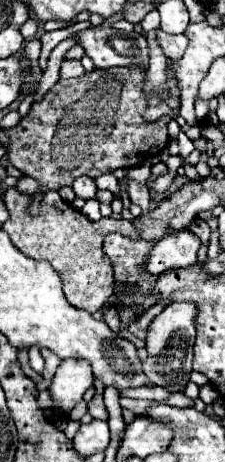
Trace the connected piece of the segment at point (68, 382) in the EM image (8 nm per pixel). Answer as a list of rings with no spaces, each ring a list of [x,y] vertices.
[[[63,360],[57,368],[49,394],[61,414],[69,414],[75,404],[83,400],[83,394],[93,384],[93,372],[89,362],[83,360]]]

